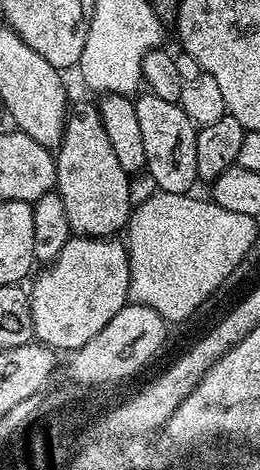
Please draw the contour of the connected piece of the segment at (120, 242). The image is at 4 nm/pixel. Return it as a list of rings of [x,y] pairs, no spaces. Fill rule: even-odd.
[[[73,235],[62,248],[62,254],[58,254],[58,258],[51,264],[41,267],[31,281],[28,301],[35,339],[46,347],[61,353],[64,351],[65,354],[86,346],[86,342],[90,342],[90,338],[94,338],[94,334],[98,334],[98,330],[102,330],[102,326],[106,326],[106,322],[110,322],[110,318],[114,318],[114,314],[118,314],[118,310],[122,310],[129,303],[130,278],[128,245],[123,239]]]

